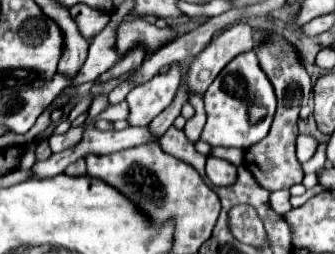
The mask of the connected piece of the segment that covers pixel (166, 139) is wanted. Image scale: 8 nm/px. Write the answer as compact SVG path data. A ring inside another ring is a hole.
M171 126L171 128L161 136L159 144L161 144L161 148L163 148L167 154L171 154L171 156L175 156L175 158L191 164L191 166L203 176L203 180L207 182L207 176L205 176L205 156L195 150L195 144L187 140L187 136L183 134L183 130L177 130L175 126Z

